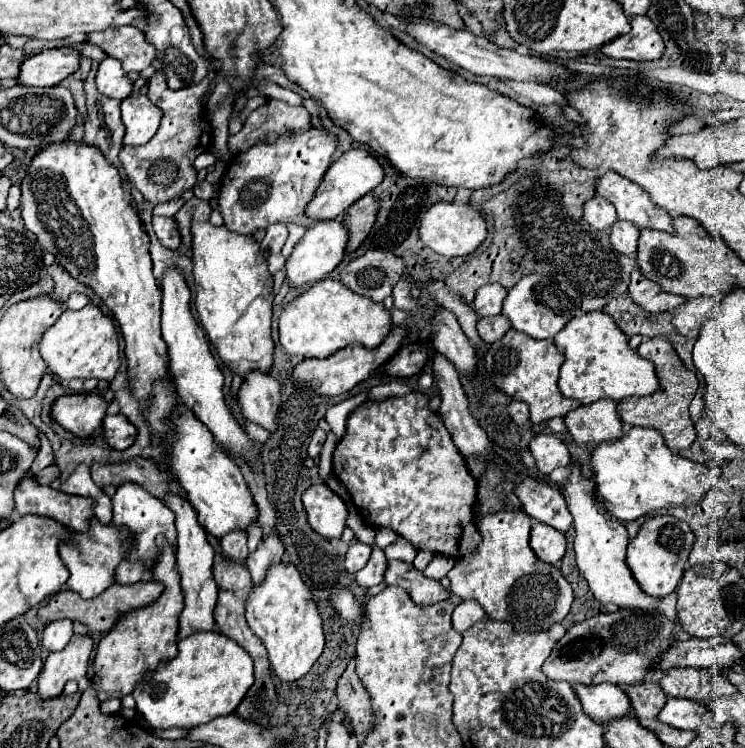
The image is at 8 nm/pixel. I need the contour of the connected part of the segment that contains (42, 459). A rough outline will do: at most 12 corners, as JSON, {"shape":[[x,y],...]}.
{"shape":[[41,434],[41,448],[31,466],[31,474],[53,464],[49,440]]}

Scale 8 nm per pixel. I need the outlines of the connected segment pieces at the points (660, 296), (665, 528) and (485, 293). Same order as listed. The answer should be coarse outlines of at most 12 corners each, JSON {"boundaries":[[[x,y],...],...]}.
{"boundaries":[[[639,270],[629,294],[647,312],[667,312],[685,302],[667,294]],[[675,516],[649,518],[627,546],[641,590],[669,596],[695,534]],[[501,284],[477,290],[473,310],[479,318],[501,312],[507,290]]]}

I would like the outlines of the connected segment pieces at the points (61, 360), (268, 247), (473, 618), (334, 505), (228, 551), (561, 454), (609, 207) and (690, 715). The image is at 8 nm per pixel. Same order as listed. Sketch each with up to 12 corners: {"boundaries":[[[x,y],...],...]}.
{"boundaries":[[[95,304],[65,310],[41,356],[61,380],[113,380],[115,326]],[[271,224],[261,242],[261,256],[279,254],[289,232]],[[461,600],[453,610],[453,628],[465,632],[483,620],[481,604]],[[327,484],[303,494],[309,526],[341,538],[347,508]],[[231,530],[221,538],[223,556],[245,562],[247,532]],[[537,434],[529,442],[535,468],[545,476],[567,466],[571,454],[553,434]],[[603,196],[585,204],[583,218],[595,230],[607,230],[617,220],[615,206]],[[667,698],[659,720],[699,732],[707,708],[695,700]]]}

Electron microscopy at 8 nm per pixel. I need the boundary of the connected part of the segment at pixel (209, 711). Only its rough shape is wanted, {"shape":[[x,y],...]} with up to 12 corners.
{"shape":[[195,632],[133,698],[155,730],[235,712],[253,660]]}

